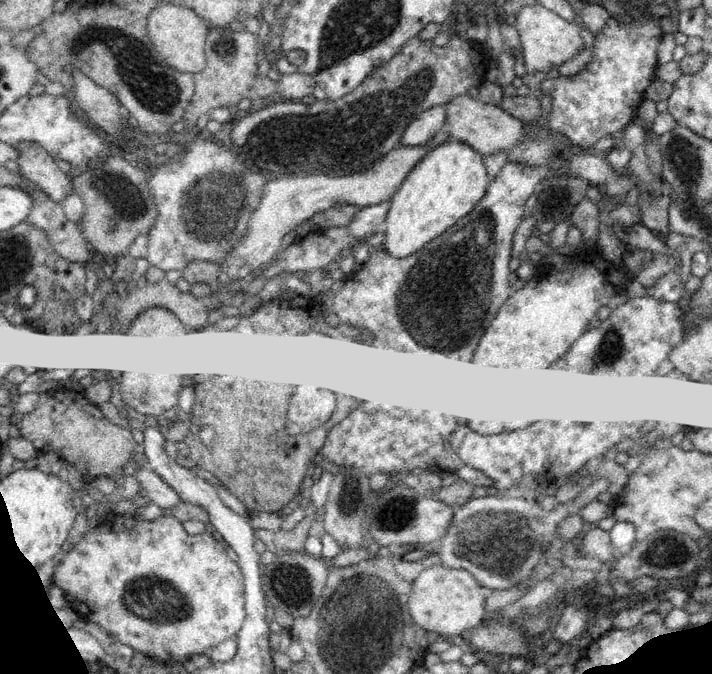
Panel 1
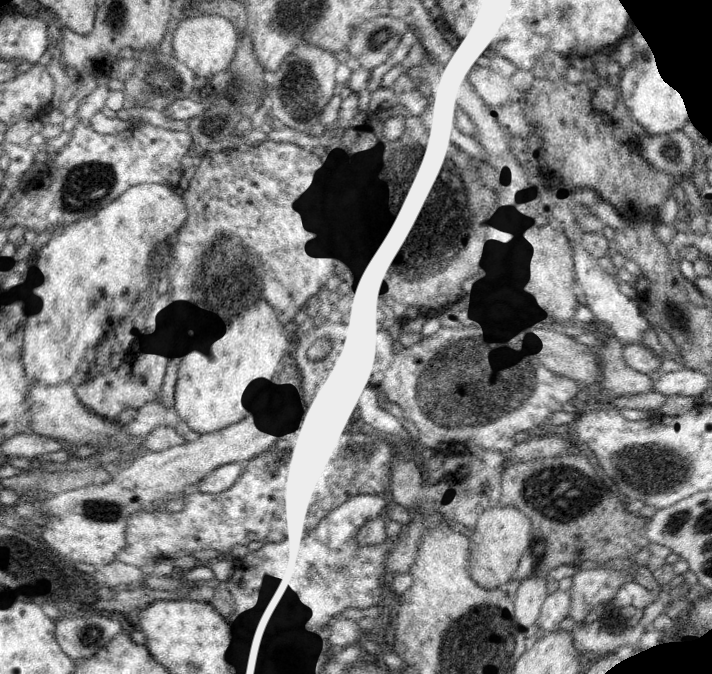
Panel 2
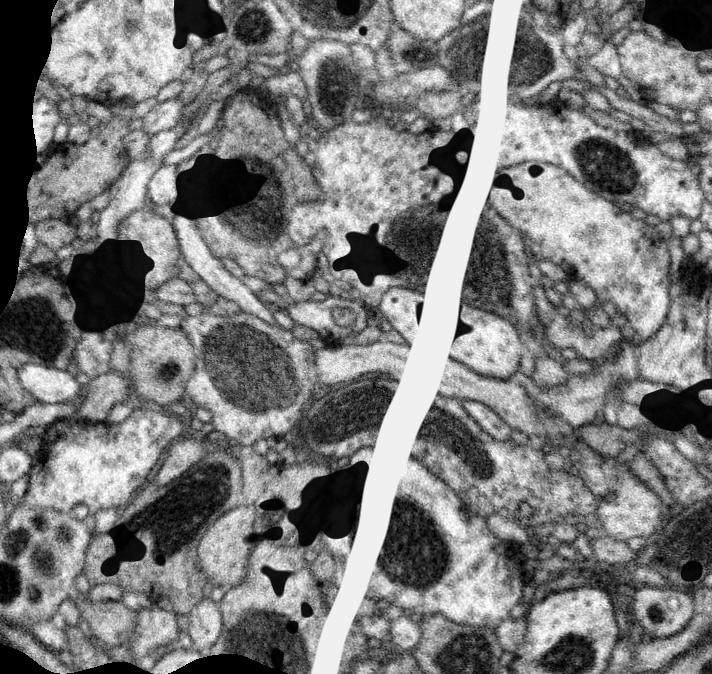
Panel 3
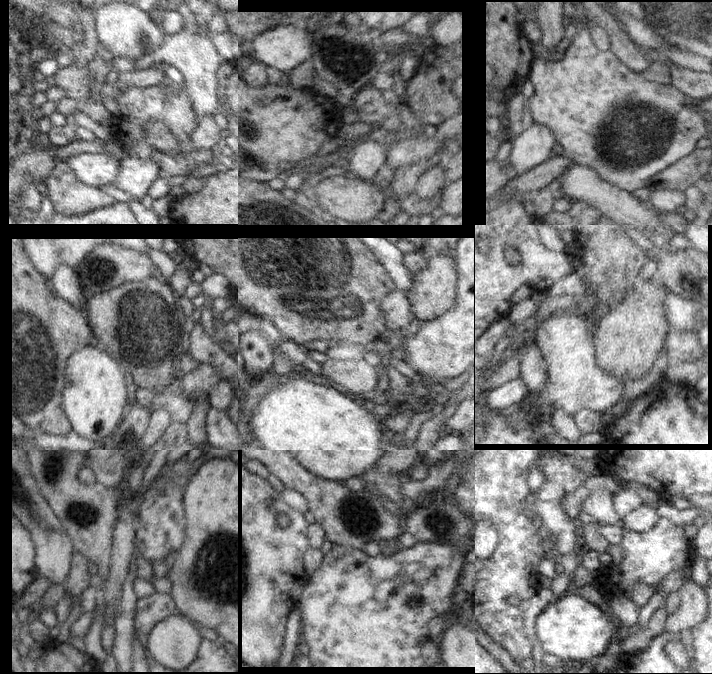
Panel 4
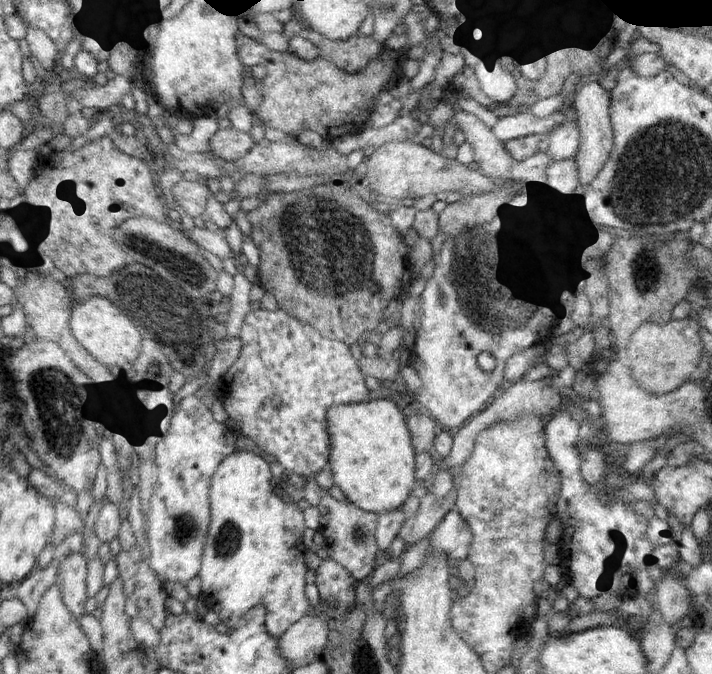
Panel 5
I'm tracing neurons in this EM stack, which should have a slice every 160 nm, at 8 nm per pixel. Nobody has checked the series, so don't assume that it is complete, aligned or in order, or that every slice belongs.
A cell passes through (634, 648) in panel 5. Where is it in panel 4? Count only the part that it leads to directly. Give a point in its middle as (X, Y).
(573, 629)

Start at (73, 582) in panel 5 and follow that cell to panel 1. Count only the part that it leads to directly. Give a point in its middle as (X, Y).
(710, 439)

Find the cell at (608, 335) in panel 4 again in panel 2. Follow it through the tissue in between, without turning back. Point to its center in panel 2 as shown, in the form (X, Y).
(500, 543)

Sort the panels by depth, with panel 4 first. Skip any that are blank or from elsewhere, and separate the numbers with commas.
4, 5, 2, 3, 1

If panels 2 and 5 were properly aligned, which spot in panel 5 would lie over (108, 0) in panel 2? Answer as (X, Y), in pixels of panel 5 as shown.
(30, 399)

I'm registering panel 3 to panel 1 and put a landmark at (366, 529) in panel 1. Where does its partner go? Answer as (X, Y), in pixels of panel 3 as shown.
(344, 76)

